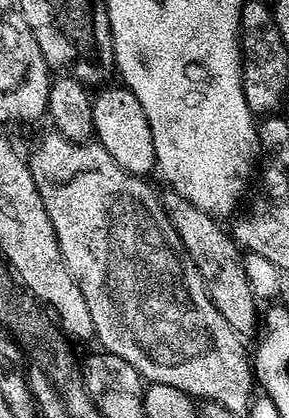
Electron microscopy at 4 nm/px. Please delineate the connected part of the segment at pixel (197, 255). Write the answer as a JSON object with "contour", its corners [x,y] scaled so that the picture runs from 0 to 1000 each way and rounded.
{"contour":[[[588,457],[561,464],[564,500],[578,522],[599,533],[612,562],[633,584],[633,605],[682,639],[696,667],[716,689],[723,715],[737,715],[737,734],[765,744],[779,773],[806,782],[834,801],[858,801],[882,787],[882,775],[900,775],[903,739],[889,715],[862,687],[862,672],[848,667],[841,646],[841,615],[830,589],[817,586],[813,569],[799,565],[782,545],[772,548],[754,526],[723,517],[709,505],[668,495],[654,476]]]}

